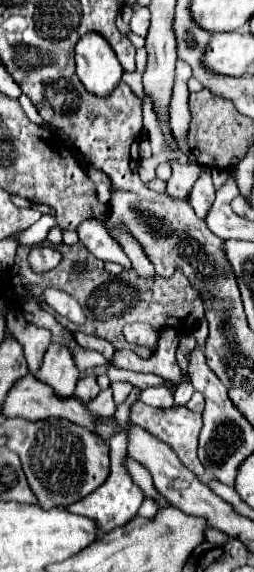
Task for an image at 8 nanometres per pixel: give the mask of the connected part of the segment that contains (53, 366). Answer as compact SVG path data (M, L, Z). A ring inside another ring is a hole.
M50 345L44 353L40 369L34 373L34 377L46 385L52 387L54 393L58 393L60 399L68 399L74 395L74 387L78 381L78 369L74 365L72 353L68 347L62 345Z

